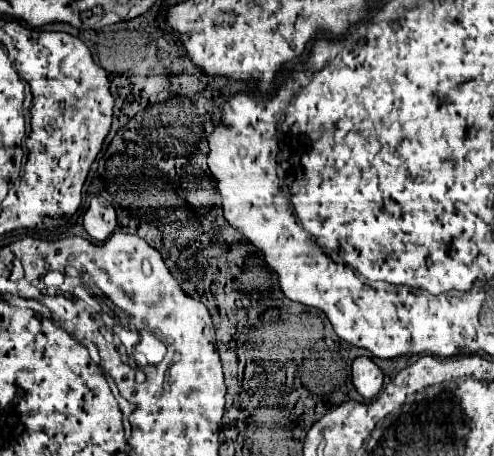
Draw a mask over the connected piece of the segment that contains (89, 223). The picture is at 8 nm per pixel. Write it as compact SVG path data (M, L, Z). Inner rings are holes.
M98 197L92 199L84 213L84 229L94 241L106 241L116 227L116 211L110 203L102 203Z

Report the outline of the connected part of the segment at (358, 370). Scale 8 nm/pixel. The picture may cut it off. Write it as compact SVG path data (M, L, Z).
M356 357L352 363L352 385L364 399L374 399L382 389L384 375L368 357Z

